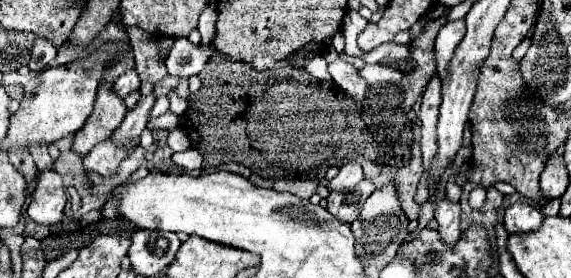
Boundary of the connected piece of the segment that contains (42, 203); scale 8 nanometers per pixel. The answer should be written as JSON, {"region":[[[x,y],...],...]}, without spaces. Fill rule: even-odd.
{"region":[[[38,170],[32,202],[26,210],[28,216],[36,224],[52,226],[62,220],[64,204],[66,204],[66,194],[62,186],[62,176],[56,170]]]}

